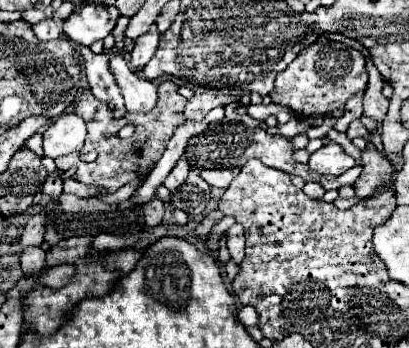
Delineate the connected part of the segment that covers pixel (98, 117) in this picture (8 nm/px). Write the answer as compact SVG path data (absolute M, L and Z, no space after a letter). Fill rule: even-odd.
M160 81L158 83L158 103L152 111L128 113L128 115L116 119L114 109L110 105L102 105L102 101L98 101L92 95L90 87L84 87L84 89L80 89L78 99L72 103L72 111L84 119L84 123L88 127L88 137L86 137L84 147L80 152L56 158L56 167L60 171L72 169L74 171L72 179L78 183L96 185L102 193L114 193L120 187L124 187L126 183L140 179L140 175L144 175L150 167L154 167L158 163L158 159L164 153L166 143L174 135L176 127L180 127L186 121L184 107L186 107L186 99L182 95L178 95L178 85L174 81ZM126 123L134 123L136 131L130 139L120 139L118 131ZM90 151L96 151L98 157L92 163L82 161L82 155Z

